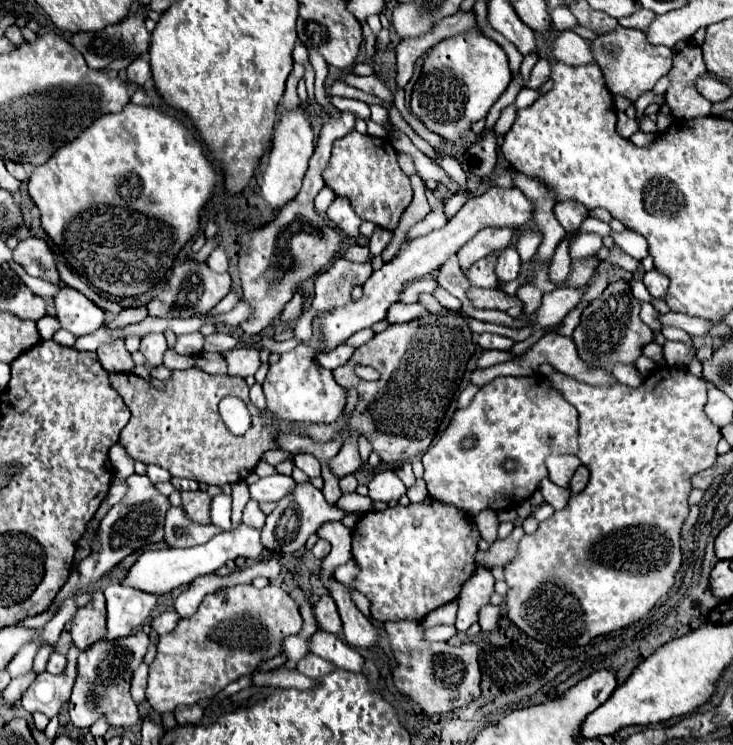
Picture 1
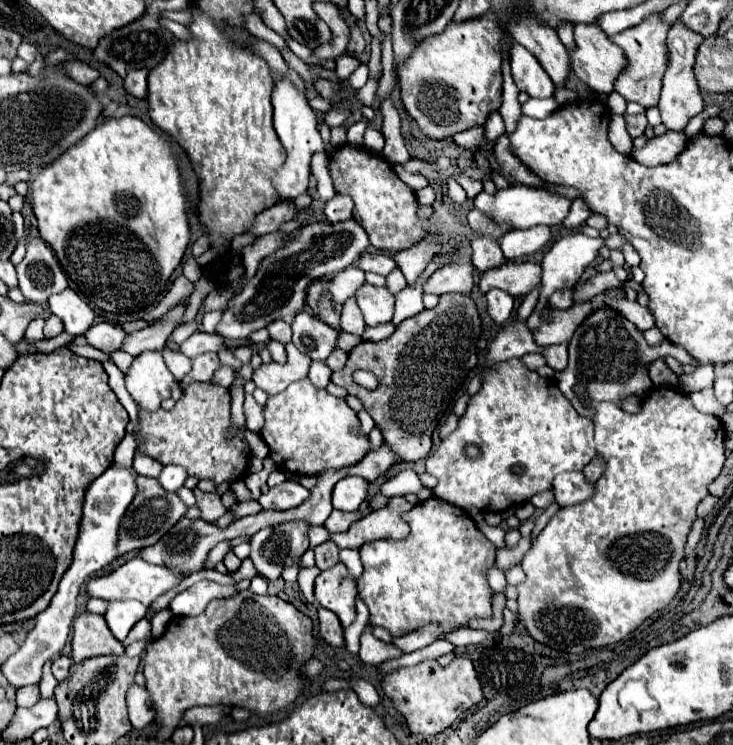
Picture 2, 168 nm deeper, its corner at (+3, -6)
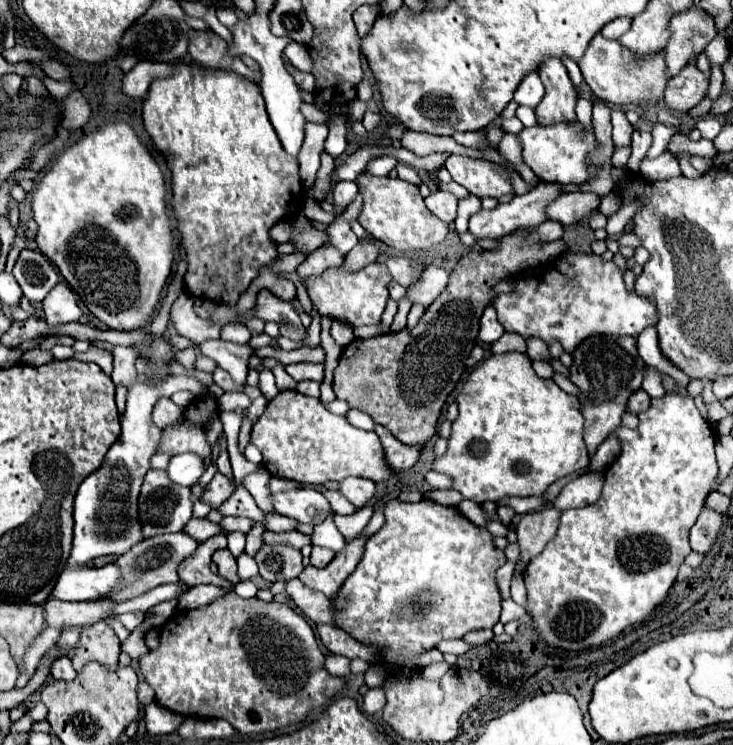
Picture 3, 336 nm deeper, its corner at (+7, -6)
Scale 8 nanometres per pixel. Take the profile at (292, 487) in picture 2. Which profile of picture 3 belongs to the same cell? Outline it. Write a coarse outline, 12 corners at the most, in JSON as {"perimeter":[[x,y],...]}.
{"perimeter":[[314,488],[272,496],[278,514],[320,524],[332,514]]}

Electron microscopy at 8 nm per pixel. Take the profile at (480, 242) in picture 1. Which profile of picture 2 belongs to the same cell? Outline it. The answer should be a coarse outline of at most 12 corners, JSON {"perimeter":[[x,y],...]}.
{"perimeter":[[470,256],[438,268],[424,292],[470,294],[474,266]]}

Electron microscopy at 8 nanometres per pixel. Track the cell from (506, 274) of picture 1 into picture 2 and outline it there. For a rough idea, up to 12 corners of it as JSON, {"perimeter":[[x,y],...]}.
{"perimeter":[[500,288],[486,294],[488,314],[496,324],[510,320],[514,298]]}

